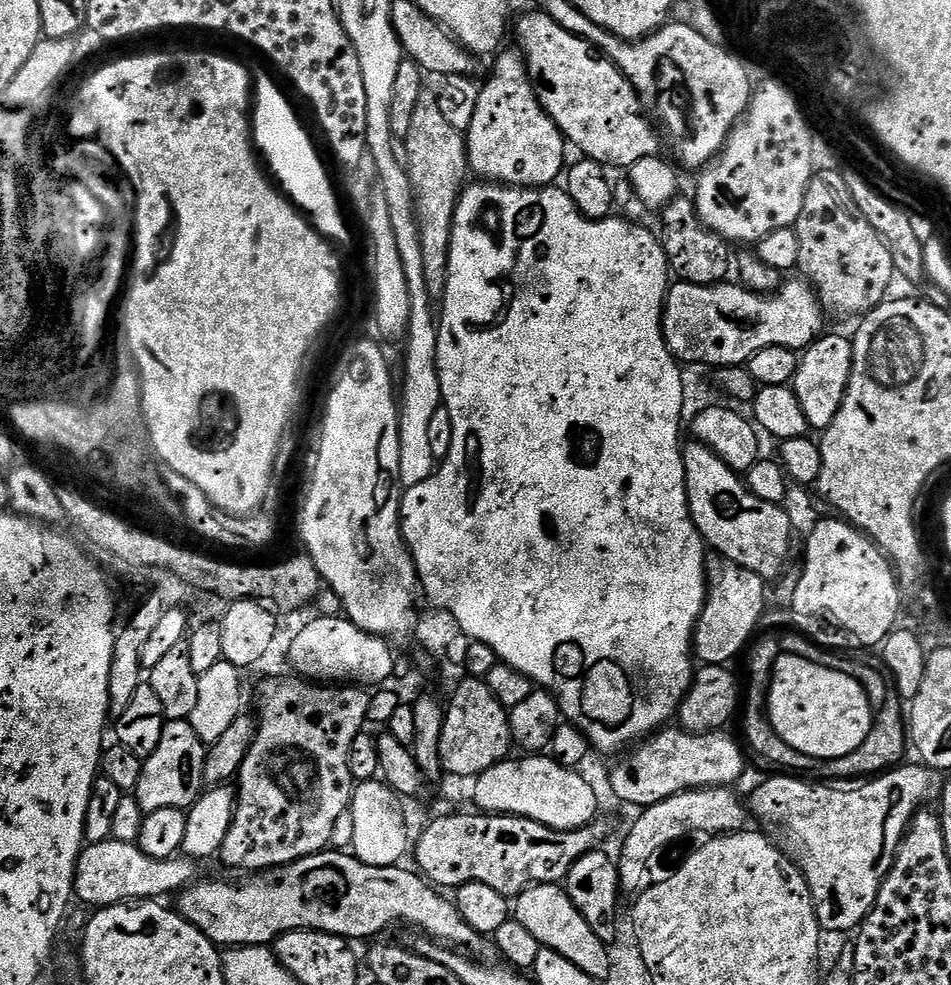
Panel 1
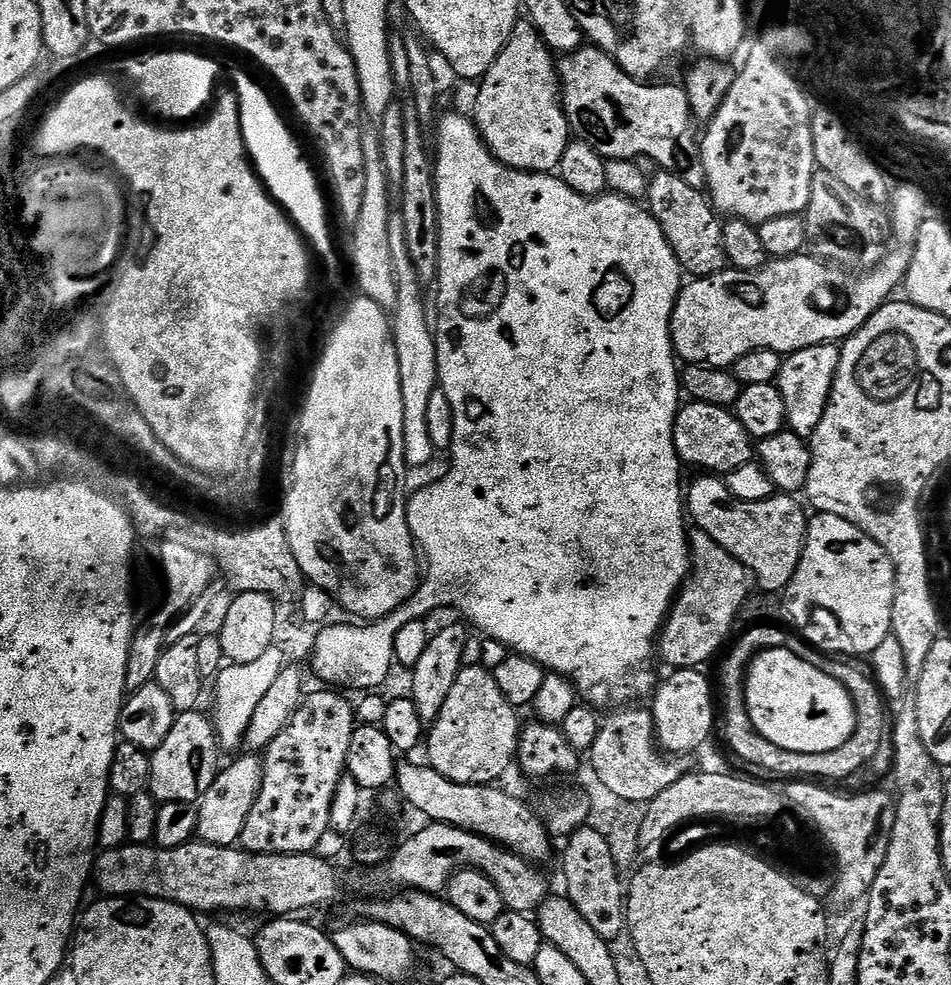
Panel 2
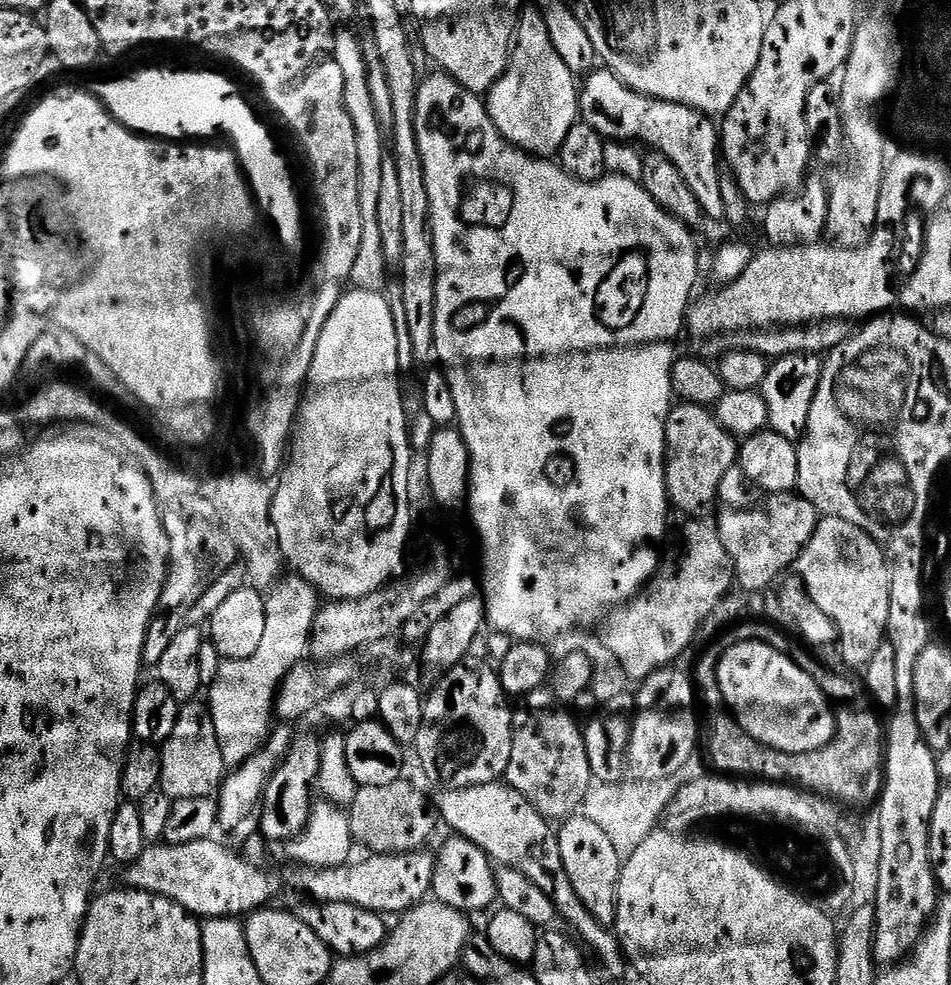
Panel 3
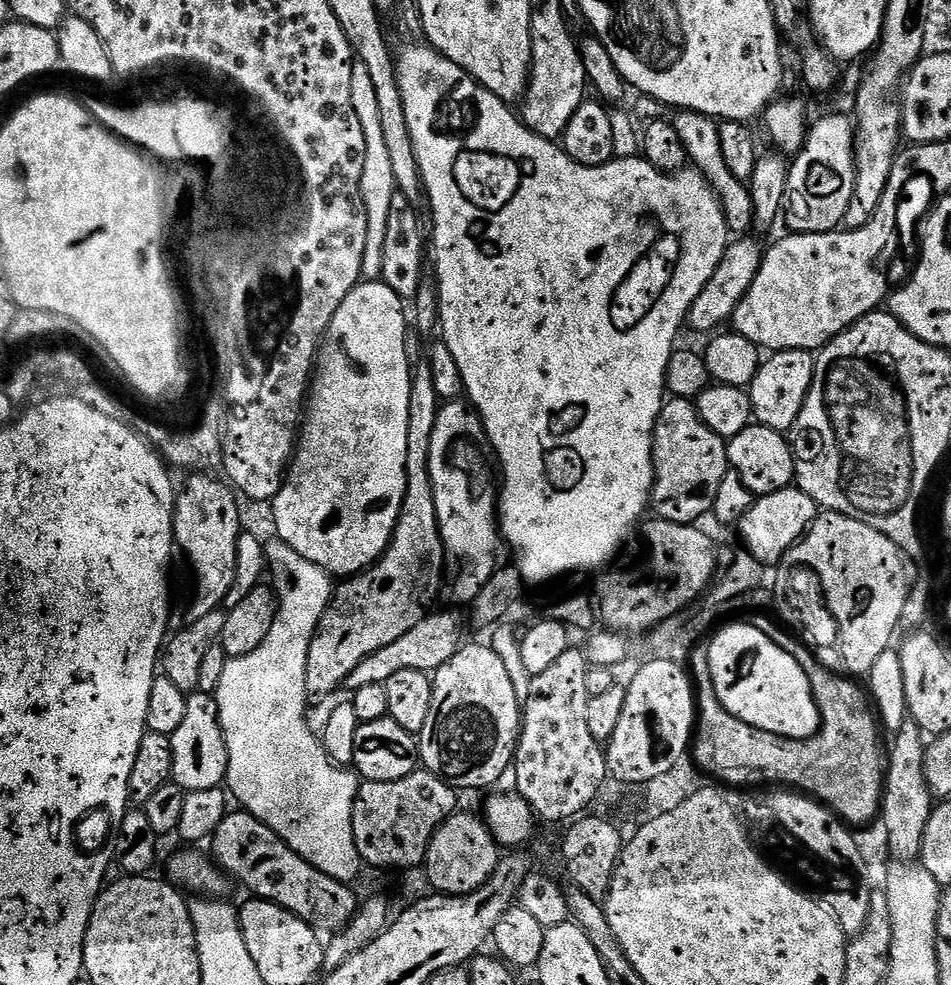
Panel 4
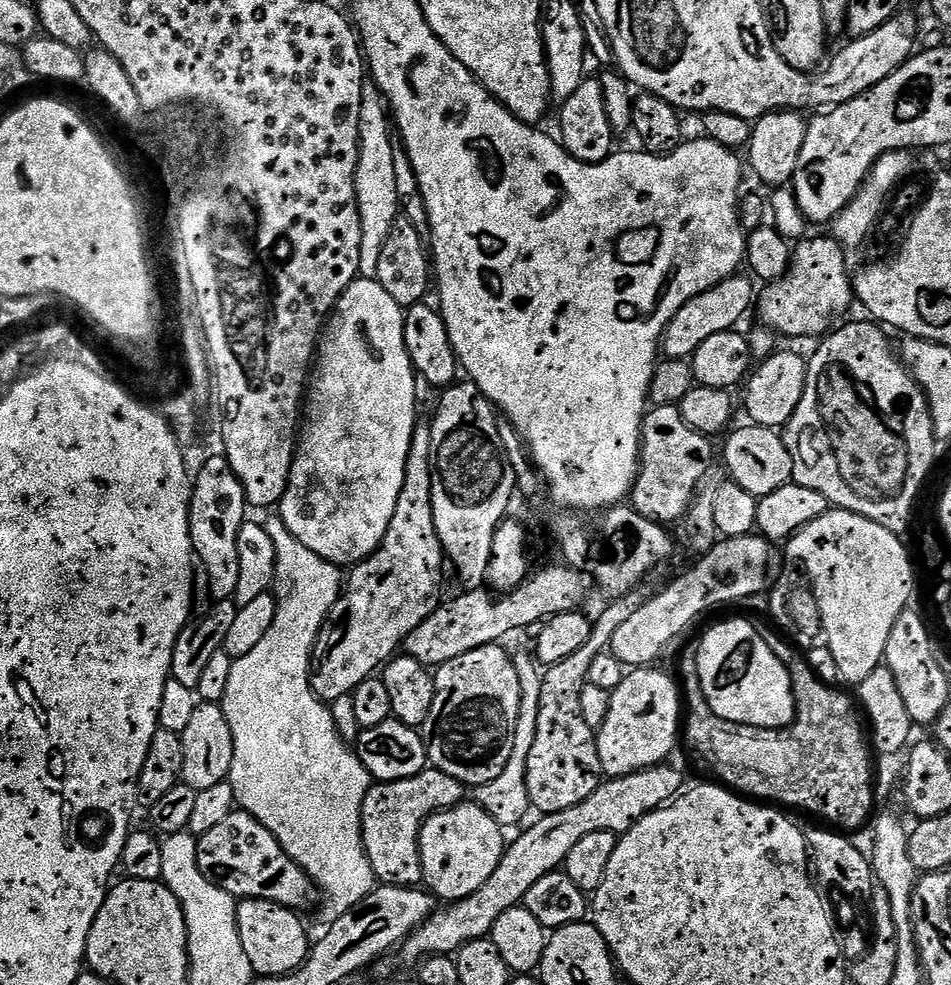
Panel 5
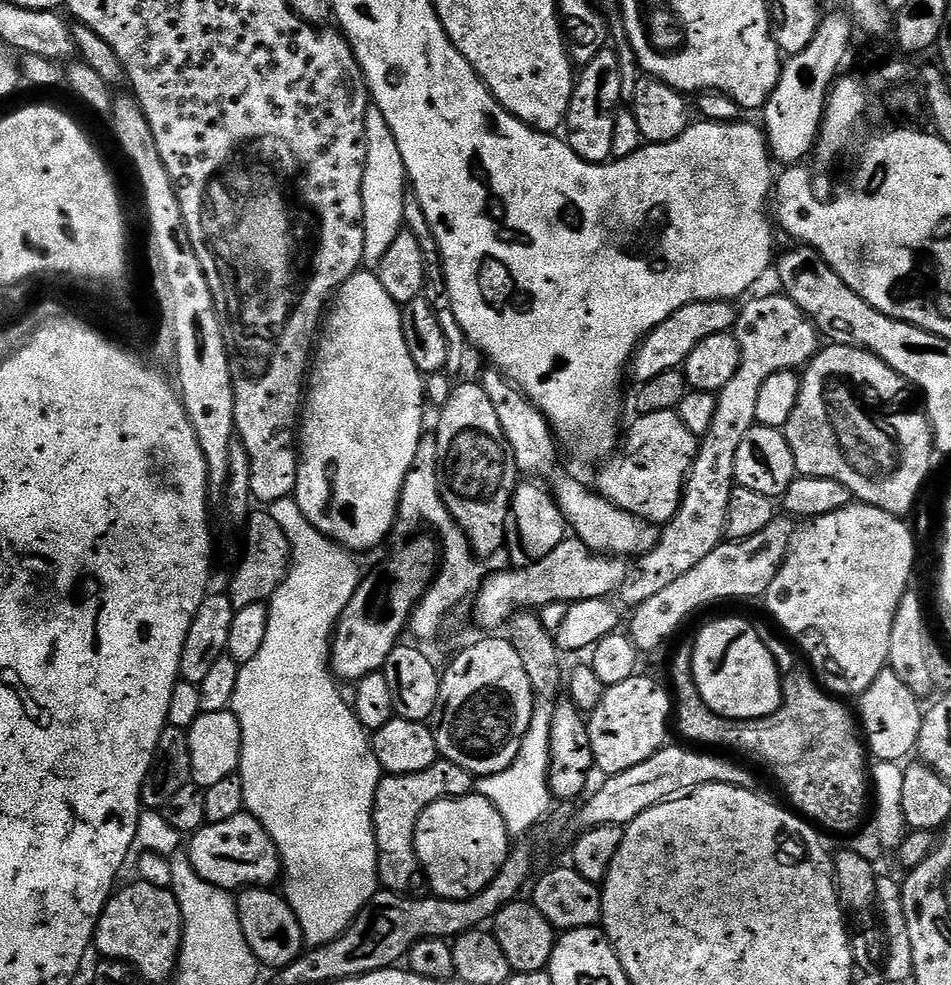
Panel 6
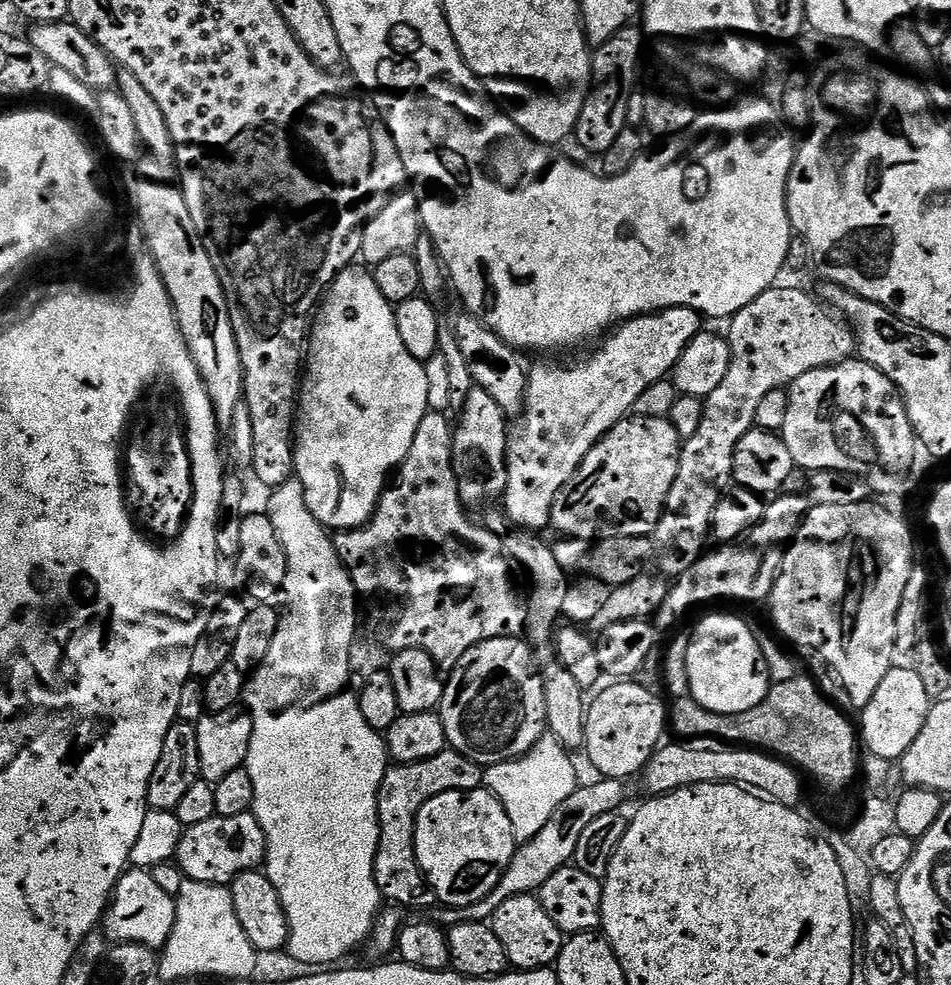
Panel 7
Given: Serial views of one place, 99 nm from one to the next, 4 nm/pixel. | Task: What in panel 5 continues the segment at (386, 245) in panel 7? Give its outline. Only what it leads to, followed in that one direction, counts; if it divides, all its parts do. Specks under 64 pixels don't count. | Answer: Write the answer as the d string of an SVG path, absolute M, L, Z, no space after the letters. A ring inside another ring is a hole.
M371 82L365 83L362 90L362 114L360 115L360 157L356 171L356 201L362 222L360 276L365 280L376 279L378 257L382 254L382 242L386 242L386 234L390 234L390 226L394 226L400 212L398 186L394 186L393 139L390 112L380 95L380 90Z

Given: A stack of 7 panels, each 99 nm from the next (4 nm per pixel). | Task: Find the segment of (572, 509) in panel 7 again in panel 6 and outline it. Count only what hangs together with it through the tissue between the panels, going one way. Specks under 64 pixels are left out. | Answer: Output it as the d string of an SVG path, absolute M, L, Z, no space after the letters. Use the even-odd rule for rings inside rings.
M679 411L636 416L633 421L628 428L628 441L625 442L624 449L620 453L617 451L607 461L609 464L601 470L600 477L596 480L595 491L614 506L644 520L649 526L663 526L670 518L674 518L680 505L684 482L688 479L688 471L696 457L698 438L686 430L686 422L682 422Z

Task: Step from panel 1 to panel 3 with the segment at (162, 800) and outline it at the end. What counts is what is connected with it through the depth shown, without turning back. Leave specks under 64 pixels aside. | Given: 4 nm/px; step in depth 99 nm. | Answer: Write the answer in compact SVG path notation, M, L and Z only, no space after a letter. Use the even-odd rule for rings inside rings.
M200 702L185 703L178 714L174 734L170 734L170 738L162 745L159 791L164 792L172 801L211 797L219 789L225 775L226 765L218 746L211 711L205 705L203 708Z

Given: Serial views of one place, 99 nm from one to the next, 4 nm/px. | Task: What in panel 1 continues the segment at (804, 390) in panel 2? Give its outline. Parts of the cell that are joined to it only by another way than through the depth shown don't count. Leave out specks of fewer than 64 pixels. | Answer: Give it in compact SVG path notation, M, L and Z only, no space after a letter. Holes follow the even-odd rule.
M824 334L803 349L796 365L796 377L792 379L790 387L798 402L802 402L809 429L823 430L834 422L848 389L851 369L852 340L849 337Z

